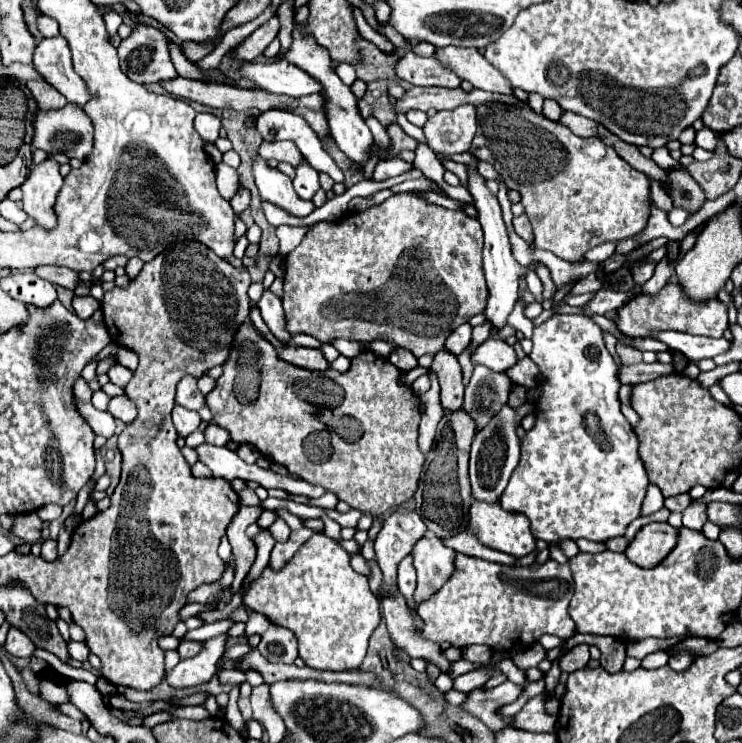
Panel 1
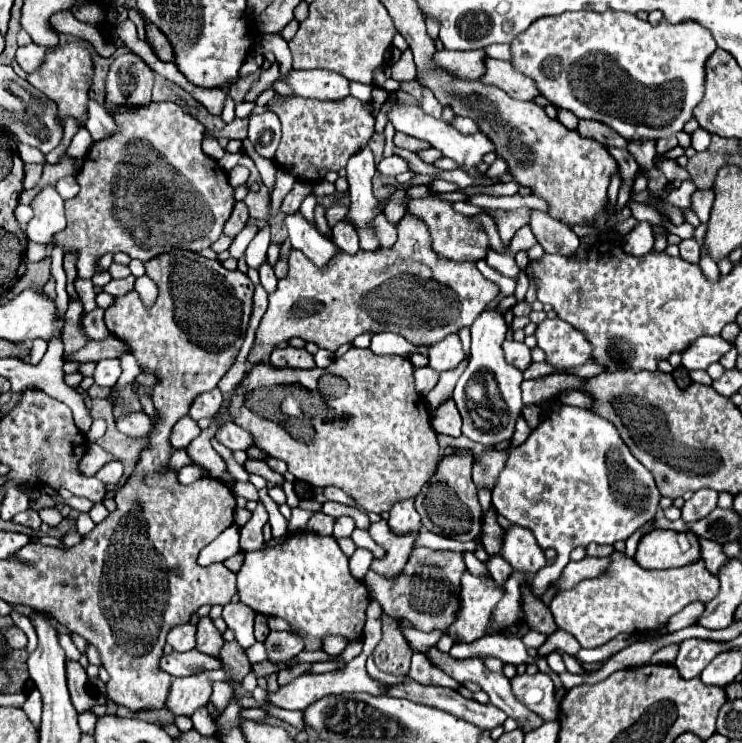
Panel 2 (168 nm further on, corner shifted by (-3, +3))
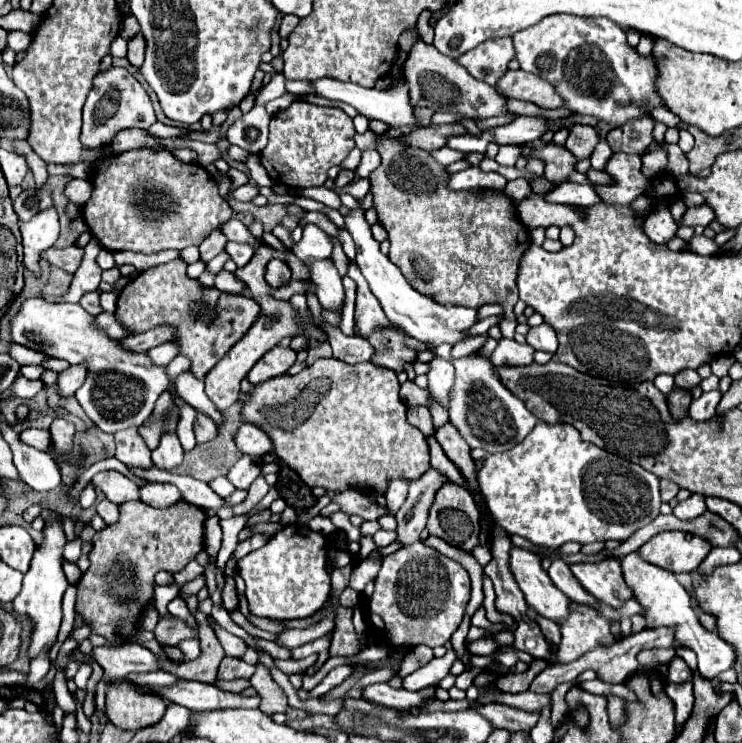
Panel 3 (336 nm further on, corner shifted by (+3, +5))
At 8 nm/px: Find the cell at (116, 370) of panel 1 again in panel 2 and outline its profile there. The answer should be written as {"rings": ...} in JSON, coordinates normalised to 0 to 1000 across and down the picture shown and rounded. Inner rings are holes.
{"rings":[[[136,483],[131,489],[131,497],[125,502],[125,510],[131,518],[152,521],[163,505],[163,491],[158,483]]]}

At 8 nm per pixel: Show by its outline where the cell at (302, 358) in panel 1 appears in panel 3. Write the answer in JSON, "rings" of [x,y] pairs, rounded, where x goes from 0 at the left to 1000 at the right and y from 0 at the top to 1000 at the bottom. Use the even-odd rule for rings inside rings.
{"rings":[[[371,467],[363,475],[357,475],[344,491],[341,497],[333,502],[333,513],[344,521],[360,510],[368,510],[373,505],[381,505],[392,491],[398,489],[398,472],[395,470],[379,470]]]}

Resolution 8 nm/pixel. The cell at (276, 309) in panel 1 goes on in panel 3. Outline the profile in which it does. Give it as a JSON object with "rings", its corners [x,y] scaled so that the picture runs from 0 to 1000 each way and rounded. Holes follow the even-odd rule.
{"rings":[[[309,295],[306,300],[295,303],[295,311],[309,322],[309,324],[319,324],[319,327],[336,327],[344,335],[349,332],[349,324],[336,314],[336,308],[322,297],[322,295]]]}

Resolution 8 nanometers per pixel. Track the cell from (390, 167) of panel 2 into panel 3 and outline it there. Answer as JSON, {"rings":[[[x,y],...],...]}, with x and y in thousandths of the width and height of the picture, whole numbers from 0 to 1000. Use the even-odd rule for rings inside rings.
{"rings":[[[495,201],[495,203],[489,203],[487,219],[484,219],[484,225],[481,225],[481,236],[484,236],[484,241],[495,238],[503,227],[511,225],[511,219],[513,219],[513,211],[511,211],[511,206],[508,206],[505,201]]]}

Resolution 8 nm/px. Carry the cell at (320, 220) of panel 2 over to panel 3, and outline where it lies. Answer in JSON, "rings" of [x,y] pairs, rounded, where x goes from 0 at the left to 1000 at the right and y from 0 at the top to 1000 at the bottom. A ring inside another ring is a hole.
{"rings":[[[450,319],[449,322],[449,338],[446,342],[446,347],[453,355],[453,361],[460,374],[462,374],[468,369],[470,349],[465,343],[460,327]]]}

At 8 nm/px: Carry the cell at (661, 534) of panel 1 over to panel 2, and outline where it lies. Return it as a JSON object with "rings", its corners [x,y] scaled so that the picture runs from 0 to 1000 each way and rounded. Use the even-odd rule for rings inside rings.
{"rings":[[[880,712],[872,720],[867,720],[856,744],[856,755],[869,766],[920,763],[945,750],[939,723],[934,717],[926,717],[926,728],[929,728],[929,739],[920,742],[915,734],[912,715]]]}

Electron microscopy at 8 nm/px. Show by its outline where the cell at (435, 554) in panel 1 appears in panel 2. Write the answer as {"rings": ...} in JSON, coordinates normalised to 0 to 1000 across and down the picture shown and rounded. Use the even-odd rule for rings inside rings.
{"rings":[[[562,736],[557,739],[546,760],[546,769],[538,774],[535,782],[519,782],[500,766],[489,782],[500,798],[500,806],[511,809],[522,828],[527,828],[530,833],[546,830],[565,849],[584,849],[584,847],[600,847],[611,838],[611,828],[616,828],[624,769],[627,769],[627,755],[621,744]]]}

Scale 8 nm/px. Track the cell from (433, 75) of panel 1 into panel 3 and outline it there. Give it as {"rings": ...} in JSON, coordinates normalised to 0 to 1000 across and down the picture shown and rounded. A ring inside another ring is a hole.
{"rings":[[[673,50],[629,69],[616,79],[616,85],[624,87],[640,106],[667,117],[673,104],[683,98],[683,87],[689,79],[694,79],[689,50]]]}

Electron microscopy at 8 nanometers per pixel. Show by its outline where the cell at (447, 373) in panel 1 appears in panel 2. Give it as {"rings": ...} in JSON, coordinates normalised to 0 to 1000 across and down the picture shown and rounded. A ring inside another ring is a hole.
{"rings":[[[602,537],[600,542],[594,542],[581,556],[581,567],[586,569],[584,577],[589,583],[600,583],[600,585],[608,585],[608,588],[619,588],[621,585],[621,559],[619,559],[616,545],[611,542],[611,537]]]}

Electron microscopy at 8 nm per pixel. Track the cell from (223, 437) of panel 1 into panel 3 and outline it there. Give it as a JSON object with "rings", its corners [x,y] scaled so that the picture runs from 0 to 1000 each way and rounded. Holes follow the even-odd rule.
{"rings":[[[330,569],[322,575],[317,596],[319,596],[322,607],[333,610],[333,612],[357,612],[357,610],[368,607],[368,596],[365,596],[363,585],[341,569]]]}

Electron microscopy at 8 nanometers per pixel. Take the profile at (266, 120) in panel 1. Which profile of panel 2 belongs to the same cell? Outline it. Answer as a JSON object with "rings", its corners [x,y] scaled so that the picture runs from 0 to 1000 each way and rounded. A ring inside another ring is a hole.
{"rings":[[[368,149],[341,155],[336,160],[336,187],[352,211],[371,211],[373,195],[379,190],[379,166]]]}

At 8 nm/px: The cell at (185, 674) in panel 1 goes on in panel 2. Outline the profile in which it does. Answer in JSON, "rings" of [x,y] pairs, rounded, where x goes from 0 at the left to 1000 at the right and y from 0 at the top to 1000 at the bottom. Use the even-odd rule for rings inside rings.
{"rings":[[[268,903],[255,911],[236,911],[228,927],[225,952],[233,957],[233,962],[260,962],[263,954],[282,943],[287,919],[303,914],[315,929],[325,923],[325,919],[315,918],[303,908],[303,903]]]}

